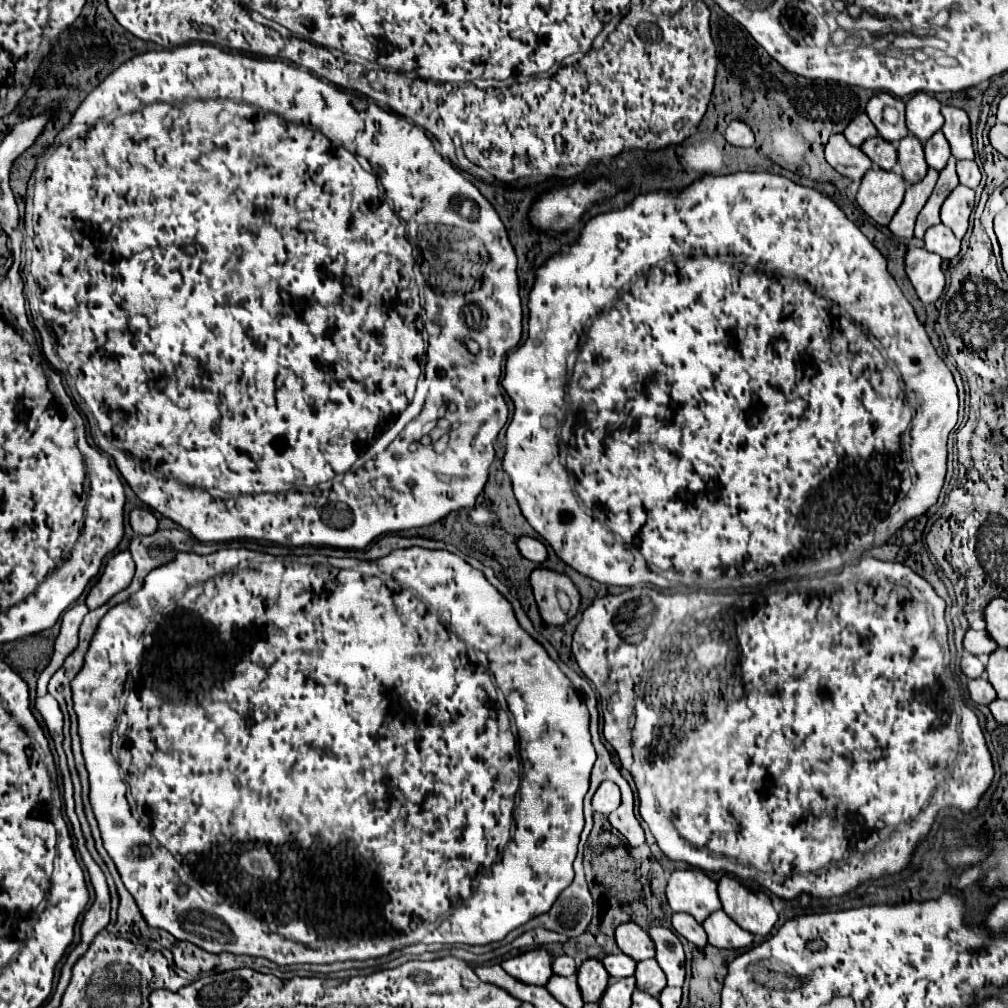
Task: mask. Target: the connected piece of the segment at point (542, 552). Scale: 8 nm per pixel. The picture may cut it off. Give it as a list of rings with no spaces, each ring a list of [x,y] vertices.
[[[522,536],[518,540],[518,548],[520,548],[520,554],[526,556],[528,560],[532,560],[532,562],[544,562],[544,560],[548,560],[546,546],[540,540],[536,540],[536,538]]]

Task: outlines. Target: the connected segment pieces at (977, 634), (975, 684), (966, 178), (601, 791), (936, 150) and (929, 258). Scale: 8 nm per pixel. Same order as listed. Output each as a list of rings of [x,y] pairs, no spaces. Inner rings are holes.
[[[970,628],[964,636],[964,648],[970,654],[976,654],[980,658],[988,658],[998,648],[998,644],[988,636],[986,630],[972,630]]]
[[[978,678],[978,680],[970,680],[968,682],[968,690],[970,690],[970,698],[976,704],[990,704],[996,700],[996,690],[994,686],[986,680],[986,678]]]
[[[960,160],[956,164],[956,170],[960,176],[960,184],[964,184],[968,188],[976,188],[980,184],[980,170],[974,160]]]
[[[602,782],[592,798],[592,808],[604,816],[612,814],[620,806],[620,790],[612,782]]]
[[[940,130],[924,142],[924,152],[926,152],[928,166],[932,166],[934,170],[942,170],[946,166],[946,162],[950,158],[950,146],[948,146],[948,140],[944,138],[944,134],[940,134]]]
[[[908,248],[904,256],[906,274],[916,288],[920,300],[930,304],[938,300],[944,290],[944,274],[942,274],[942,258],[926,248]]]

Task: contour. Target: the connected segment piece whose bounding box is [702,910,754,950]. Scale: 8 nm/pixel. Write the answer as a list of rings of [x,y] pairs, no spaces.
[[[718,910],[716,914],[710,914],[708,920],[702,924],[708,934],[708,944],[716,948],[748,948],[754,942],[754,936],[736,926],[724,910]]]

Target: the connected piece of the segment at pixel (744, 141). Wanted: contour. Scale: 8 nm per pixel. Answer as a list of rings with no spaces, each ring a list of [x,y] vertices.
[[[742,118],[731,121],[725,130],[726,140],[734,146],[742,146],[742,148],[750,148],[754,146],[754,132],[752,128],[748,126],[748,122],[744,122]]]

